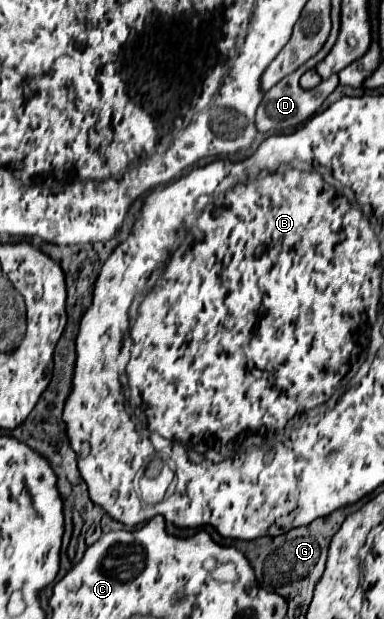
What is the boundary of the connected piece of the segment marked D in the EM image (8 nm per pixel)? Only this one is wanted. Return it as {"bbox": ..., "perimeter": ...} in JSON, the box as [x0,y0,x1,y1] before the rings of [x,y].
{"bbox":[257,74,339,132],"perimeter":[[[291,74],[283,78],[279,84],[275,84],[269,92],[265,92],[265,102],[257,108],[257,128],[259,132],[271,132],[271,130],[293,130],[301,124],[305,124],[327,100],[327,96],[337,88],[339,78],[329,78],[323,80],[317,88],[313,90],[301,90],[299,86],[299,74]]]}

